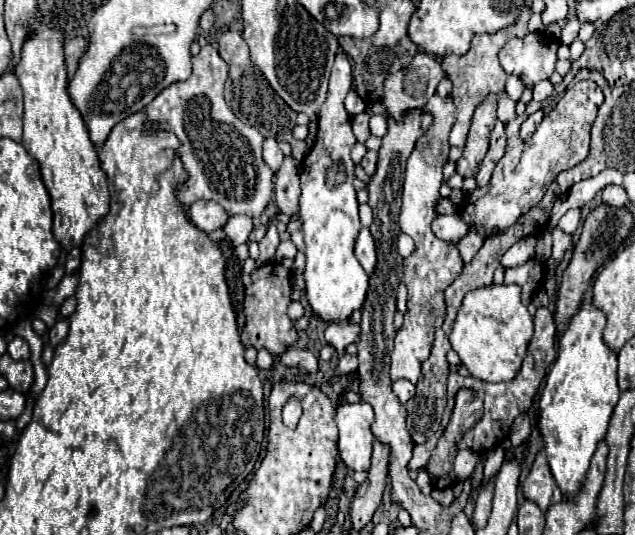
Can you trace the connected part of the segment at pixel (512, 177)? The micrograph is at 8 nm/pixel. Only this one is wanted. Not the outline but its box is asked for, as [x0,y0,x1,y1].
[458,83,604,237]

